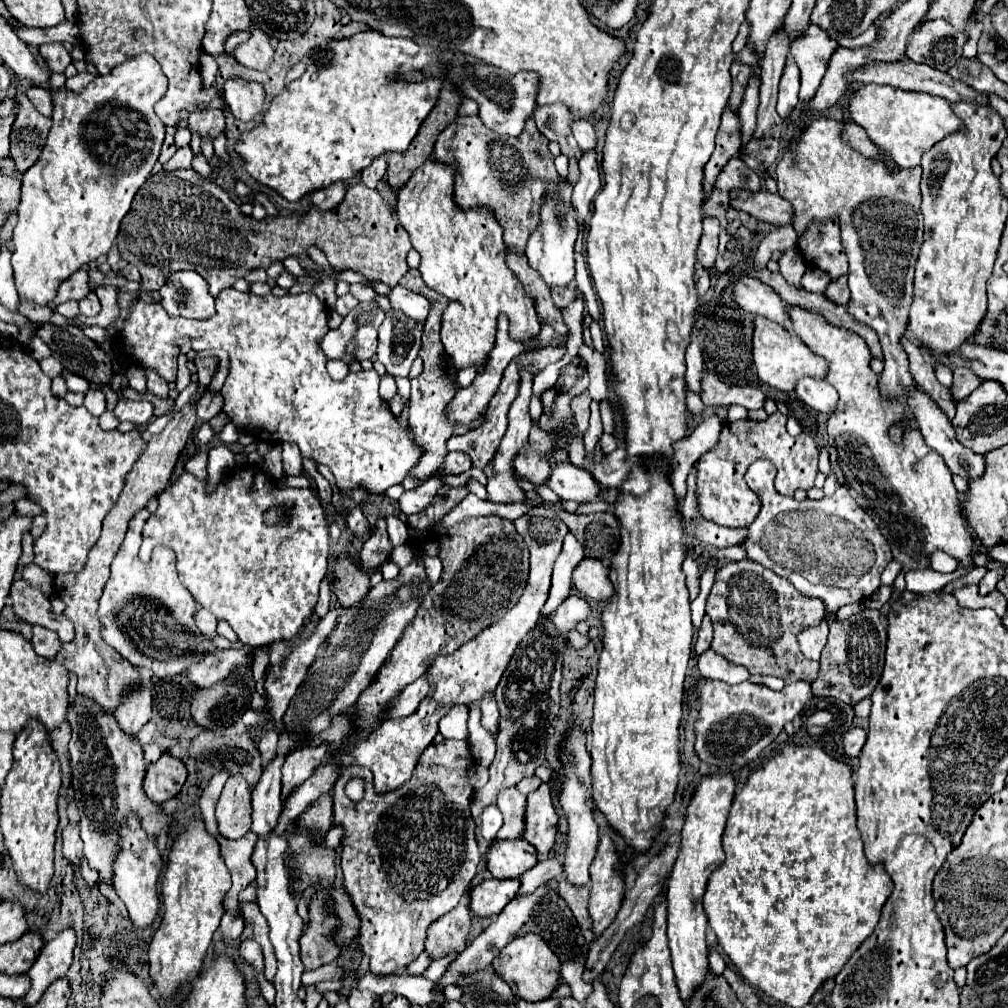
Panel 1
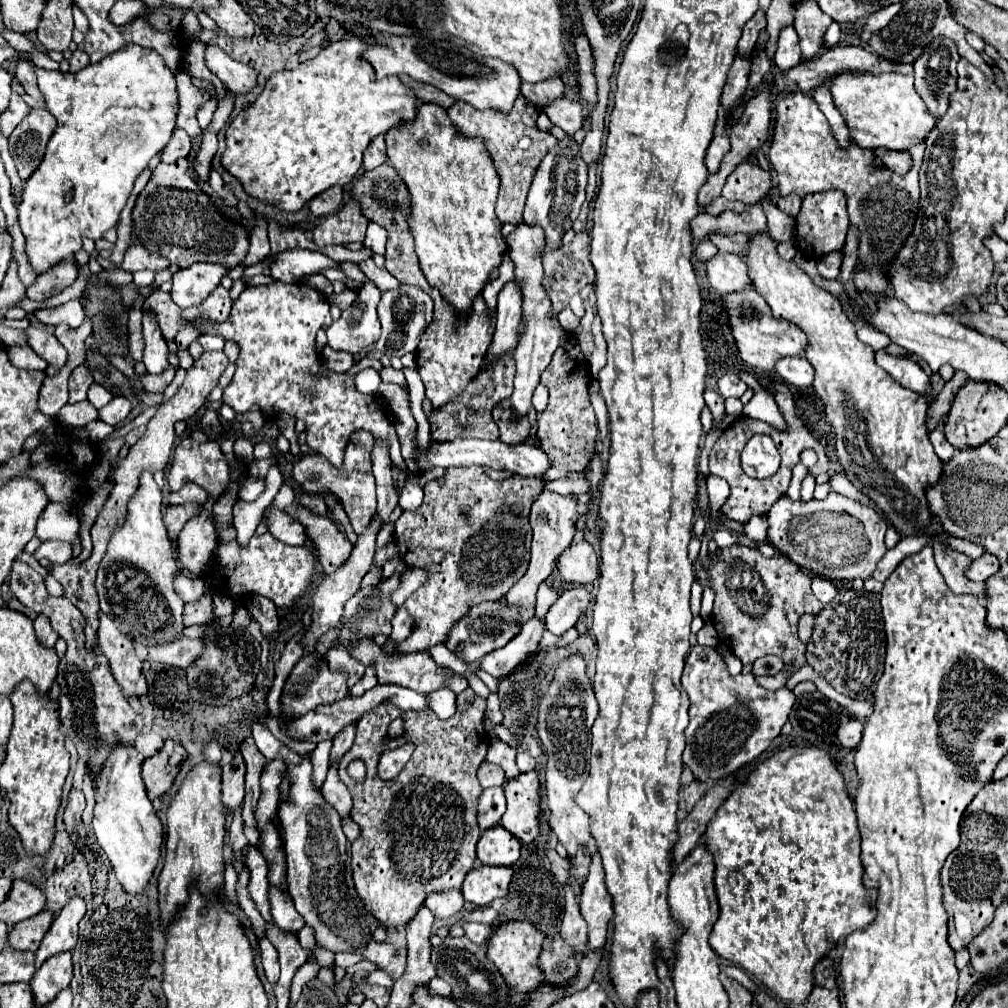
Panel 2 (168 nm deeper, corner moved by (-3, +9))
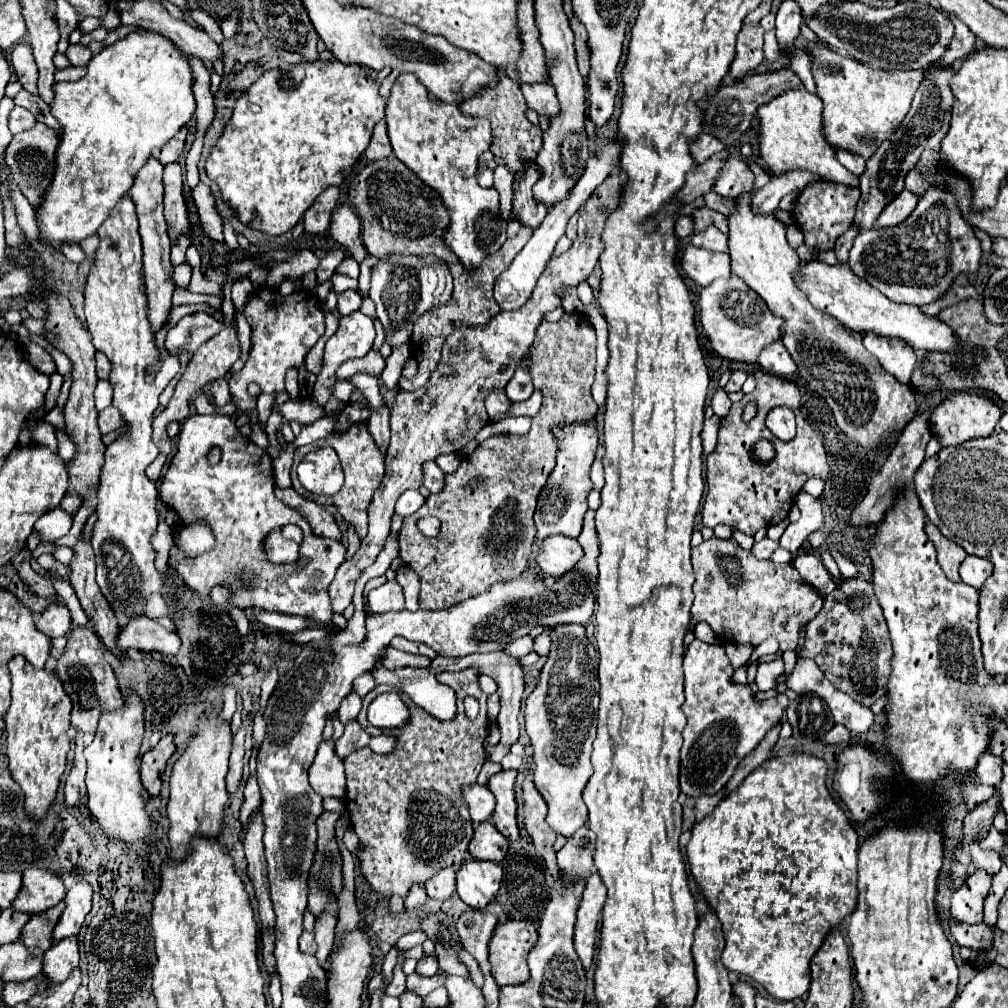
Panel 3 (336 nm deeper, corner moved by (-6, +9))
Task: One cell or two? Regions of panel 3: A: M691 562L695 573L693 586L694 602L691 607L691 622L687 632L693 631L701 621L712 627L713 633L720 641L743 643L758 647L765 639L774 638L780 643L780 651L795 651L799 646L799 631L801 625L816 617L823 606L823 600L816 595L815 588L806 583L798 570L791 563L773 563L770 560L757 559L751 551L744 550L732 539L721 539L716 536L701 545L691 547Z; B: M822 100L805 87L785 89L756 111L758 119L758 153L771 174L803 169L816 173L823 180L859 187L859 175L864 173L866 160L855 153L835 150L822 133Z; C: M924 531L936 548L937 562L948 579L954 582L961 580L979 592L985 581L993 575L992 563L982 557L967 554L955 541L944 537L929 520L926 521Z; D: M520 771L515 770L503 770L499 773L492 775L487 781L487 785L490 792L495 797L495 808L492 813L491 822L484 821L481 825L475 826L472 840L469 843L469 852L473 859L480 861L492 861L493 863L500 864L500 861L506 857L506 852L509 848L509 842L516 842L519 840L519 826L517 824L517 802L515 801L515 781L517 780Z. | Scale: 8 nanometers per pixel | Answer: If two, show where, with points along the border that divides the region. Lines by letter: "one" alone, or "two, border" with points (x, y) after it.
A: one
B: two, border (835, 150), (835, 158), (858, 177)
C: two, border (967, 554), (958, 567), (961, 579)
D: two, border (491, 822), (499, 832), (508, 842)

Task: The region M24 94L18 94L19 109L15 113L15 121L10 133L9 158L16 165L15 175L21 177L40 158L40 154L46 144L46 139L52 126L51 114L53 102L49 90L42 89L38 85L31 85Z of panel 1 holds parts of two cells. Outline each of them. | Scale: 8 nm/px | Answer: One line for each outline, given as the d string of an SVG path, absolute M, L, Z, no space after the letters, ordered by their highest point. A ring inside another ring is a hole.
M31 85L26 90L26 99L34 105L35 110L46 118L51 118L53 102L49 90L42 89L38 85Z
M18 94L19 109L10 133L9 158L16 165L15 175L21 177L40 158L52 126L51 118L46 118L35 110L24 94Z

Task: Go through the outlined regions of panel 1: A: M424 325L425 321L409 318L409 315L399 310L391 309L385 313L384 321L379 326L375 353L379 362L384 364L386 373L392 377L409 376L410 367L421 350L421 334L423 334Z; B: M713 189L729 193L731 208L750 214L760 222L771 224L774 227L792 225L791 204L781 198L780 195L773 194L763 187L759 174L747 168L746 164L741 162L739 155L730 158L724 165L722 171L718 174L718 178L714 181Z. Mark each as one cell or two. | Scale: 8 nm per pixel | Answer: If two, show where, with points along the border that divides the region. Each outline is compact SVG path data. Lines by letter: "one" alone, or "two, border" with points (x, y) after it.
A: one
B: two, border (762, 186), (754, 190), (735, 188), (729, 193)

